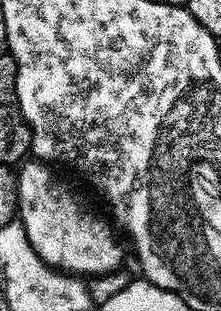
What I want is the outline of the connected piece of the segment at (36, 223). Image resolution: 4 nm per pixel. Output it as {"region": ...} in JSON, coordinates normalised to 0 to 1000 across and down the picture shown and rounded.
{"region":[[[195,518],[113,521],[81,550],[81,711],[118,736],[136,788],[217,855],[348,891],[489,884],[534,868],[561,833],[561,794],[529,733],[443,682],[412,678],[344,630],[339,608],[235,550],[249,547]]]}

